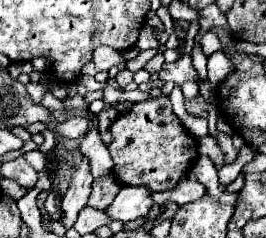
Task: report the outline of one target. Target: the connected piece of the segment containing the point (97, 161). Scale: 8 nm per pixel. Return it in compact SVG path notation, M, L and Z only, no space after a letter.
M91 125L89 133L81 139L79 151L89 159L93 179L101 179L101 177L105 177L105 175L111 175L113 161L111 161L111 157L109 157L107 145L101 141L101 135L99 135L99 131L97 131L93 125Z

